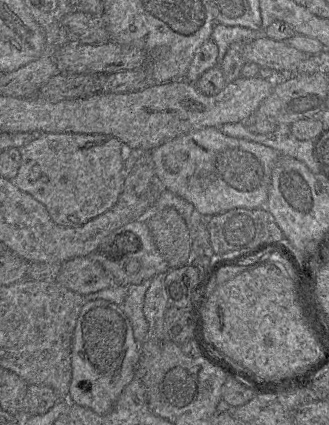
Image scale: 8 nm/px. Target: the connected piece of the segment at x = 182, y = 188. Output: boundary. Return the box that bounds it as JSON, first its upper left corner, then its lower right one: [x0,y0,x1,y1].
[150,127,280,218]

